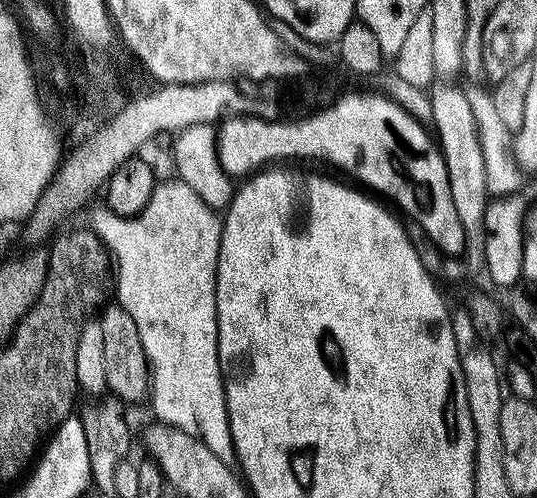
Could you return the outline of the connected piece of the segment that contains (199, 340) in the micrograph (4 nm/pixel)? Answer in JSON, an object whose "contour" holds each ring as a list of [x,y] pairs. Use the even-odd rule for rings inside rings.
{"contour":[[[179,179],[172,181],[159,180],[155,184],[152,191],[152,199],[148,199],[148,207],[144,207],[144,211],[135,217],[121,217],[112,212],[112,210],[99,207],[88,221],[89,228],[94,233],[107,250],[112,254],[113,264],[116,266],[116,285],[118,281],[118,297],[117,304],[124,307],[124,311],[128,311],[128,315],[132,315],[132,319],[136,323],[136,327],[140,331],[140,343],[144,343],[144,355],[150,364],[150,395],[149,404],[154,404],[154,413],[159,422],[164,425],[171,425],[180,431],[187,433],[192,437],[197,437],[199,441],[203,441],[208,447],[208,451],[212,451],[212,455],[216,455],[216,459],[230,463],[235,460],[234,444],[232,443],[232,435],[230,434],[230,424],[228,423],[228,407],[226,406],[226,396],[224,395],[224,387],[222,386],[222,372],[220,371],[220,363],[218,362],[218,316],[216,315],[216,275],[218,274],[218,256],[220,255],[220,239],[222,238],[222,221],[219,214],[212,210],[192,191],[191,187]]]}

